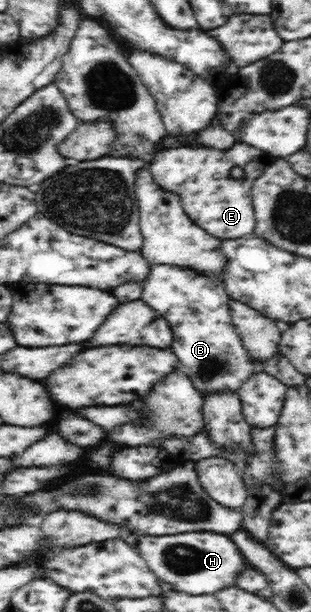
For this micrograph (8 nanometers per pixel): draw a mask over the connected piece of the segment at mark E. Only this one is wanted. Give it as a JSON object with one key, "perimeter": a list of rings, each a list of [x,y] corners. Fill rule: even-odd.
{"perimeter":[[[233,144],[229,149],[180,146],[156,152],[145,168],[163,190],[181,197],[185,213],[196,226],[220,240],[234,240],[254,233],[253,182],[262,176],[268,162],[271,160],[266,152],[250,148],[248,144]],[[234,166],[244,169],[244,180],[230,178]]]}

